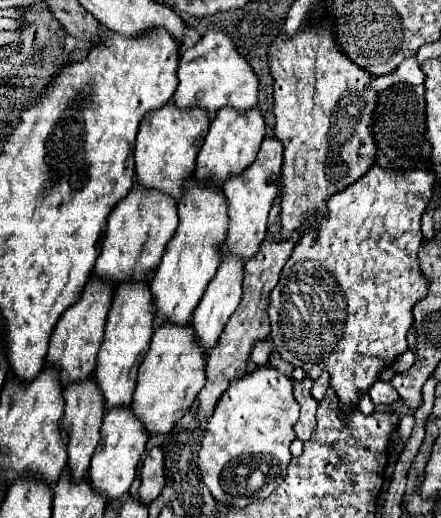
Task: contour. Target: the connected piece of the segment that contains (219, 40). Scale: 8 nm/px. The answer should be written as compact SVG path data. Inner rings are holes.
M207 31L195 47L185 51L179 61L177 77L179 85L173 95L173 103L183 111L199 107L209 115L215 115L221 107L233 107L245 113L257 105L259 81L249 63L237 53L231 39L223 31Z

